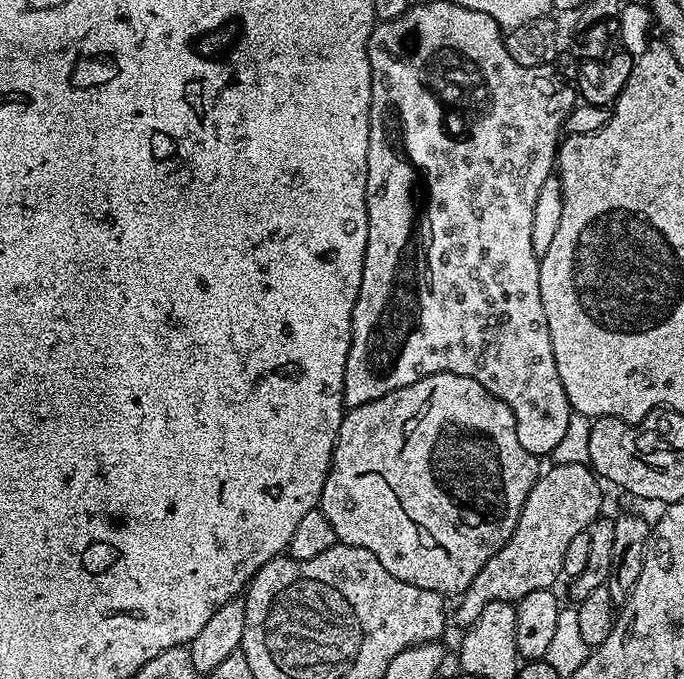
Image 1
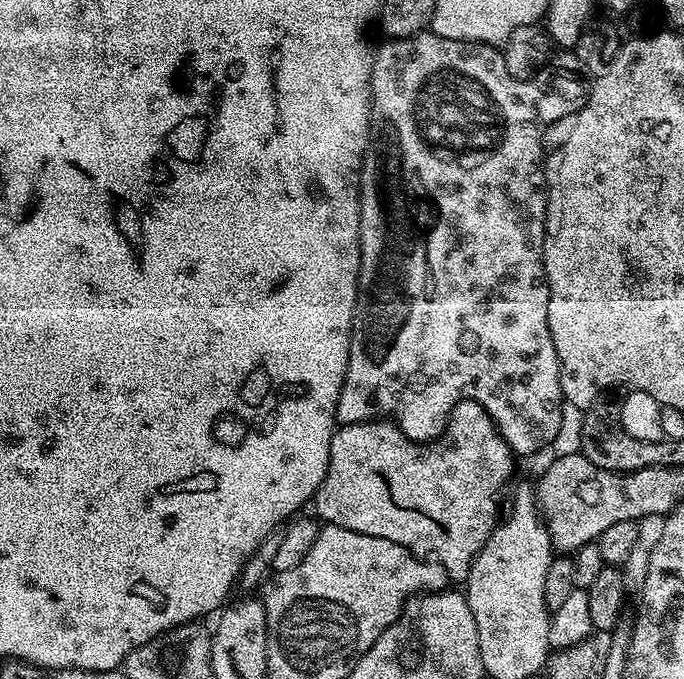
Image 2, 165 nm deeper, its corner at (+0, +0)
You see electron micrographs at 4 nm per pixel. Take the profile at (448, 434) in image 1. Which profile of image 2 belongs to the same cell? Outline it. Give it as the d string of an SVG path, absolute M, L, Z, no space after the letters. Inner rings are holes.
M463 400L448 416L444 432L436 440L421 442L406 438L391 419L337 427L330 442L326 478L316 491L315 515L324 524L337 524L358 534L370 534L398 542L415 556L433 560L446 570L449 581L467 581L476 555L486 546L502 516L500 495L512 476L514 454L496 429L495 422L478 402Z

